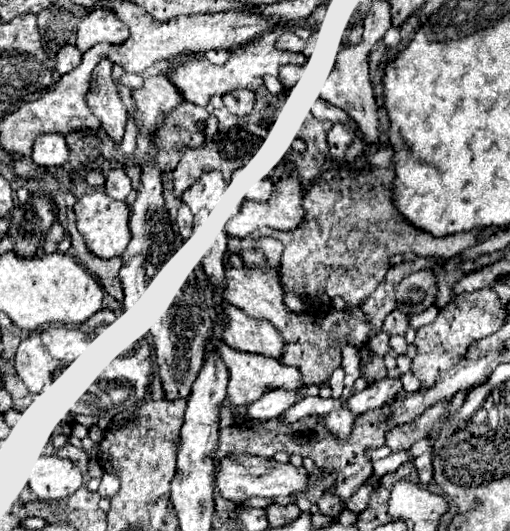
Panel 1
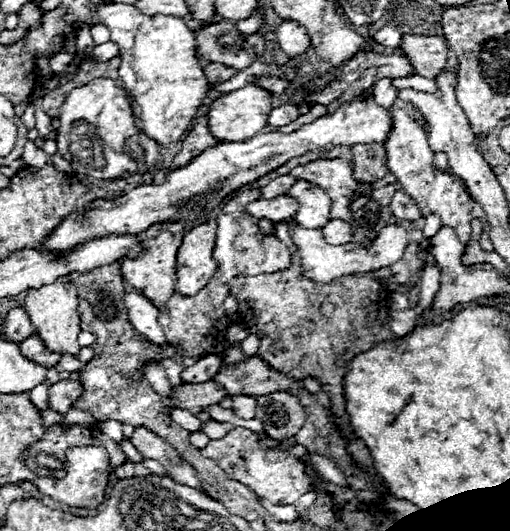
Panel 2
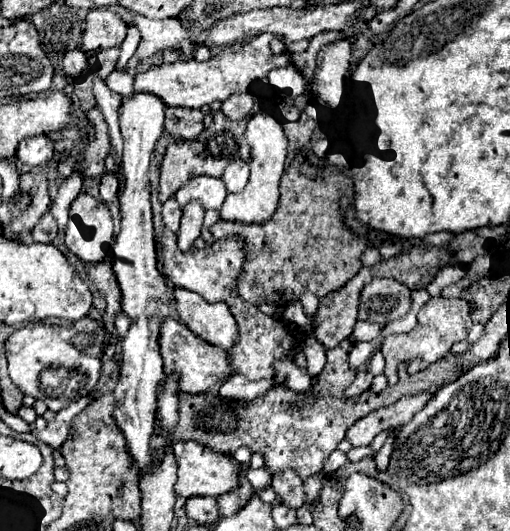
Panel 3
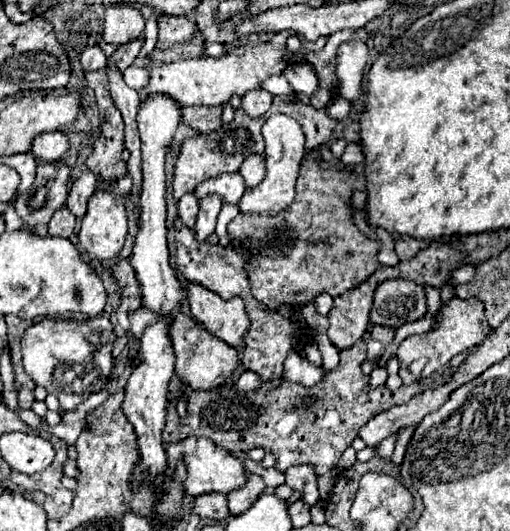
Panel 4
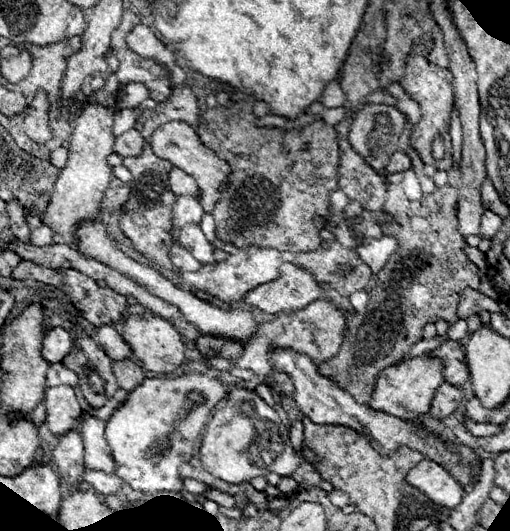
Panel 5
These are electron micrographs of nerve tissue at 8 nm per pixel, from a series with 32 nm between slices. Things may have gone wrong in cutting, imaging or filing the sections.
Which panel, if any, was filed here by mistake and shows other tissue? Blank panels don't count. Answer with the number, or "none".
none

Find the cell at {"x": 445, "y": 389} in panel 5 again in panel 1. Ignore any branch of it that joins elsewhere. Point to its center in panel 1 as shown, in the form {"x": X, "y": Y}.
{"x": 255, "y": 521}

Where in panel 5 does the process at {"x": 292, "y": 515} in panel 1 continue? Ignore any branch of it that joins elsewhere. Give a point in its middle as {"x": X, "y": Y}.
{"x": 456, "y": 370}

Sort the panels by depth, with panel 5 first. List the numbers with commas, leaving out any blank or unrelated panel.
5, 4, 3, 2, 1

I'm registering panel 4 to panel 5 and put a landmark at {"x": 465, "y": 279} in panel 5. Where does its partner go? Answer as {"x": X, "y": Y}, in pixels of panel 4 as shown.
{"x": 321, "y": 457}

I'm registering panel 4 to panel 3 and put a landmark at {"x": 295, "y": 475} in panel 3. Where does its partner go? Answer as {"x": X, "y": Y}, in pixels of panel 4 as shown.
{"x": 309, "y": 474}

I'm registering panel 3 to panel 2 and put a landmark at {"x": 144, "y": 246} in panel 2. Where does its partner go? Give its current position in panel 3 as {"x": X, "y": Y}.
{"x": 178, "y": 364}

